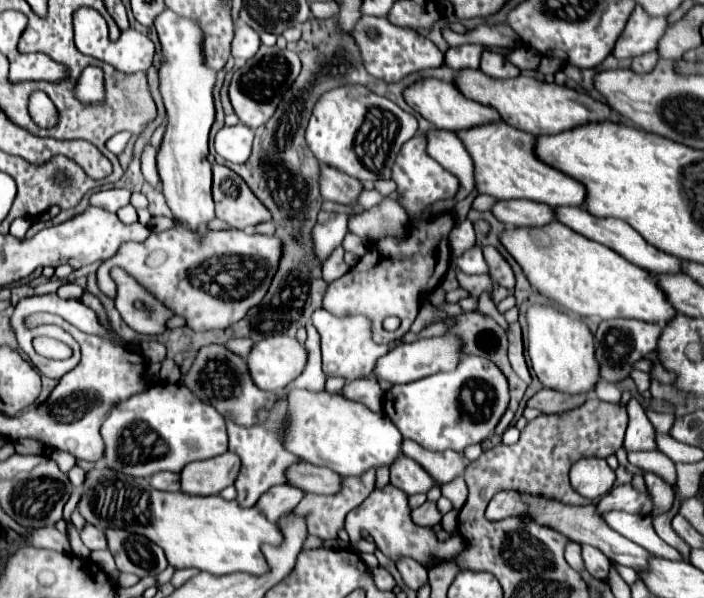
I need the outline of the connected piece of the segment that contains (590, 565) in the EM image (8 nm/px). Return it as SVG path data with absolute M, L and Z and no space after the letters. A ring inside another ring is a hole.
M581 545L581 555L583 555L583 561L585 561L585 567L587 571L597 577L597 579L607 579L609 575L609 569L611 569L611 563L609 559L595 547L591 545Z

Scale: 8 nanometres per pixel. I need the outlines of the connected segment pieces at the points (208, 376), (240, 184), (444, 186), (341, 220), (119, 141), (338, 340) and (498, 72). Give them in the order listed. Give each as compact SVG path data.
M207 345L207 347L199 349L191 371L185 375L185 385L195 395L199 395L199 399L211 403L221 415L231 415L239 425L245 425L245 427L249 427L257 421L257 417L255 417L257 409L271 407L277 399L277 395L257 389L249 377L243 357L233 355L223 345Z
M213 165L213 193L217 217L235 229L253 227L271 219L263 203L251 195L247 183L227 167Z
M417 133L407 145L401 147L399 155L397 155L397 161L393 165L393 181L397 183L397 191L401 193L401 199L399 203L407 209L407 213L411 217L417 217L421 215L421 211L425 207L429 207L431 203L439 201L439 199L449 199L449 197L455 197L457 193L457 187L459 187L459 181L449 173L445 171L429 153L427 153L427 137Z
M319 211L317 225L313 229L313 241L315 241L315 253L321 261L329 257L329 253L341 245L343 237L347 235L347 213L335 213L335 211Z
M125 131L115 133L111 139L107 139L107 149L111 153L115 153L115 155L121 155L125 145L127 145L127 141L129 141L129 137L131 137L131 133L125 133Z
M317 309L313 313L313 325L321 335L321 351L323 351L323 371L327 375L341 375L347 381L367 377L373 371L373 365L379 357L383 357L391 347L399 345L401 341L393 341L387 345L379 345L371 339L371 321L365 315L351 315L351 317L335 317L329 315L327 309Z
M485 51L481 57L481 69L485 75L493 79L511 79L519 77L519 69L505 61L505 57L497 51Z

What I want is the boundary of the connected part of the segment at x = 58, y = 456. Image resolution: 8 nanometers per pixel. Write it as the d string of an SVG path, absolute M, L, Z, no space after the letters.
M53 451L51 459L55 459L55 463L61 467L63 473L69 473L69 469L73 469L75 463L77 463L77 459L71 453L65 453L65 451Z

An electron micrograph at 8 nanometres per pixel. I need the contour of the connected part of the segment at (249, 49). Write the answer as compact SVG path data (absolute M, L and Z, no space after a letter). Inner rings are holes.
M239 23L235 27L235 37L233 37L233 45L231 45L233 57L251 59L257 51L259 51L259 35L245 23Z

